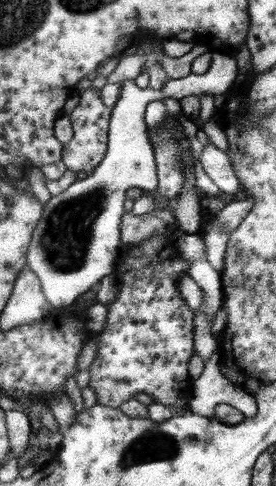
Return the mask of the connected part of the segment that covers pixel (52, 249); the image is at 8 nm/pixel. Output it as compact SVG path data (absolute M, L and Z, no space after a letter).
M214 51L211 66L203 74L168 79L161 89L141 89L135 79L121 80L119 99L111 109L107 152L91 175L76 179L65 191L52 196L31 235L27 266L39 279L47 302L56 309L76 304L84 292L94 290L98 282L113 273L121 250L123 203L130 188L146 191L158 187L156 163L151 140L144 122L145 108L151 101L170 97L180 101L202 93L227 94L238 75L235 52Z

